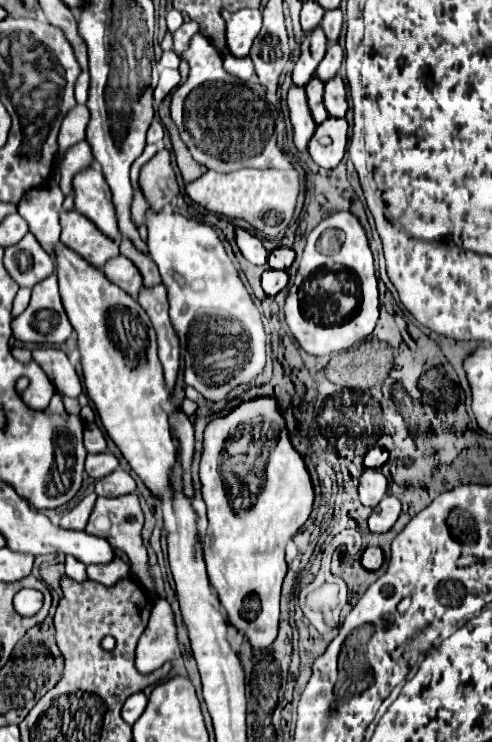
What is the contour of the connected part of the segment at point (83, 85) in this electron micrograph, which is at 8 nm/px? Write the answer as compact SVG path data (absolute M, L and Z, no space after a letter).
M80 76L76 80L76 100L78 100L78 104L86 104L86 100L88 100L88 88L90 88L90 78Z

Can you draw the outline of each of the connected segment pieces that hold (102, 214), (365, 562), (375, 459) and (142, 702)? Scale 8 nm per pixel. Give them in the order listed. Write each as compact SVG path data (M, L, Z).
M88 168L74 178L74 208L90 222L94 222L98 230L110 240L120 240L112 192L102 172Z
M368 546L362 554L362 566L366 570L378 570L384 562L384 552L380 546Z
M370 448L368 454L364 456L364 466L366 468L380 468L388 460L388 450L384 448Z
M144 692L132 694L132 696L126 700L124 708L122 708L122 718L124 718L124 722L132 726L132 724L142 716L142 712L144 712L144 708L146 708L146 702L148 702L148 698L146 698Z

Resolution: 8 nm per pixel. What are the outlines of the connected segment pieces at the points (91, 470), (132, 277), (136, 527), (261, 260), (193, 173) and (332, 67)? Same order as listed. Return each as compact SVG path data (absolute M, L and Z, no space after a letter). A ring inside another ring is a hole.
M108 450L86 456L86 474L96 480L112 474L116 468L118 468L118 458Z
M118 256L114 260L108 260L106 266L104 266L104 274L116 282L124 292L128 292L130 296L138 296L140 288L144 286L142 282L142 274L136 270L136 266L124 258L124 256Z
M128 494L128 496L118 496L118 498L98 498L96 506L94 506L94 512L92 512L90 520L88 520L86 532L94 534L94 536L102 536L116 550L122 550L130 558L130 562L132 562L132 574L142 578L148 572L148 564L146 564L148 556L146 556L146 548L142 544L142 534L140 534L142 526L144 526L144 514L142 514L138 496L136 494ZM104 520L112 522L110 530L104 528Z
M236 228L234 240L236 240L236 244L238 244L242 256L244 256L248 262L252 262L252 264L256 264L256 266L264 266L264 264L266 264L266 258L268 258L266 248L262 246L262 242L260 242L254 234L250 234L250 232L244 230L244 228Z
M168 95L162 102L162 109L165 112L162 112L160 116L162 122L164 122L164 126L168 128L168 134L170 134L172 146L174 146L174 154L176 154L176 164L178 164L178 168L180 168L180 174L182 174L182 178L184 178L184 184L188 184L188 182L194 182L196 178L200 178L200 176L206 172L206 168L200 166L198 162L194 162L194 158L188 154L188 148L184 146L184 142L182 142L182 138L180 138L180 134L178 134L178 128L176 128L176 124L172 122L170 114L168 114L170 100L171 95Z
M340 44L328 46L328 52L326 52L324 60L320 62L316 74L320 74L320 78L326 82L328 78L332 78L332 74L338 72L338 68L342 64L342 58L344 58L344 52L342 52L342 46Z

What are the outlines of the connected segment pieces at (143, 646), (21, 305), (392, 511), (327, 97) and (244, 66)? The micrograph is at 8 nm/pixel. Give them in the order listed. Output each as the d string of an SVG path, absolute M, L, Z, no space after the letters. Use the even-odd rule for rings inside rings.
M156 600L150 622L136 648L136 668L148 674L174 658L180 658L174 614L166 600Z
M20 288L16 294L12 306L12 318L20 315L28 306L31 297L31 289Z
M386 496L372 510L372 514L368 518L368 526L370 526L372 532L382 534L382 532L388 532L394 526L394 522L398 520L398 516L400 516L400 500L394 498L394 496Z
M334 76L332 80L326 82L324 86L324 106L330 116L342 118L348 110L348 100L346 100L346 86L342 76Z
M232 54L224 56L224 70L228 70L228 74L240 78L240 80L248 80L254 74L254 66L252 60L246 58L236 58Z

